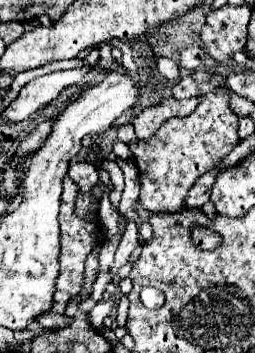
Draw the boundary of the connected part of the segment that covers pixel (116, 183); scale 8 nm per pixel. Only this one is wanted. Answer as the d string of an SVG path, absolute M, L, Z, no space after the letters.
M103 160L102 167L109 173L111 183L114 187L114 191L112 191L112 195L110 195L110 201L114 203L114 207L118 207L120 193L122 193L124 189L123 172L115 161Z

